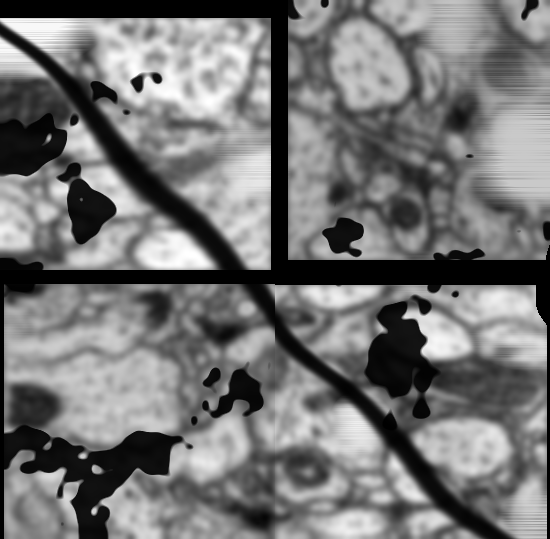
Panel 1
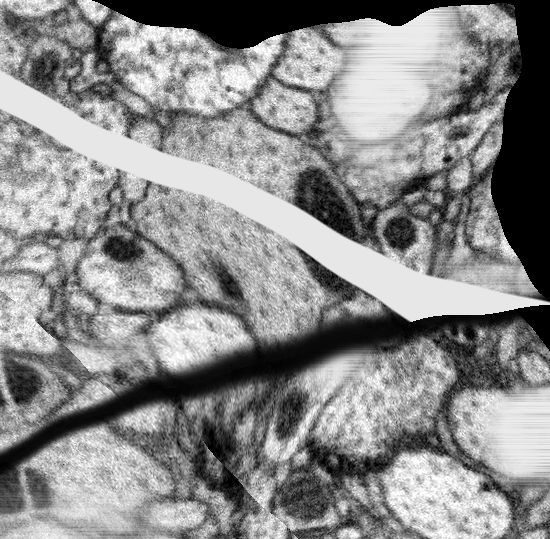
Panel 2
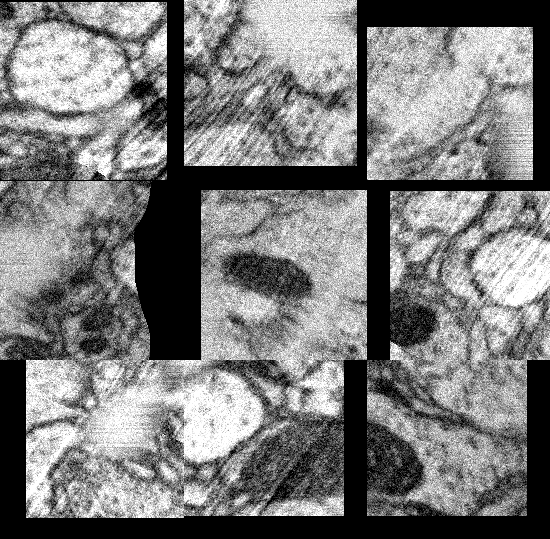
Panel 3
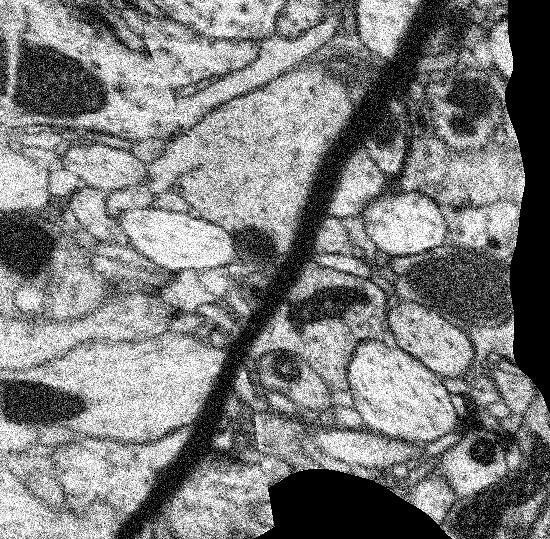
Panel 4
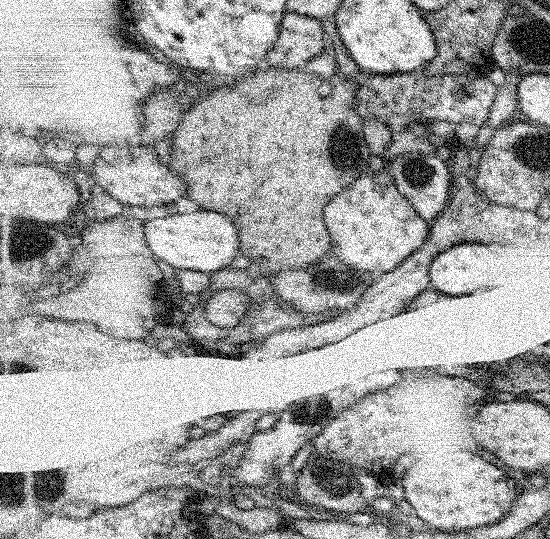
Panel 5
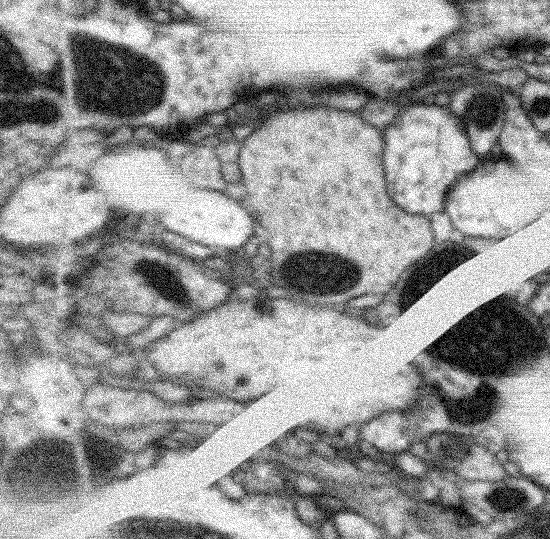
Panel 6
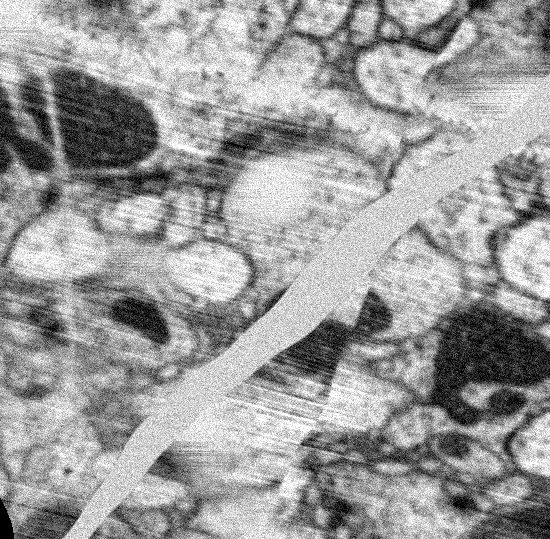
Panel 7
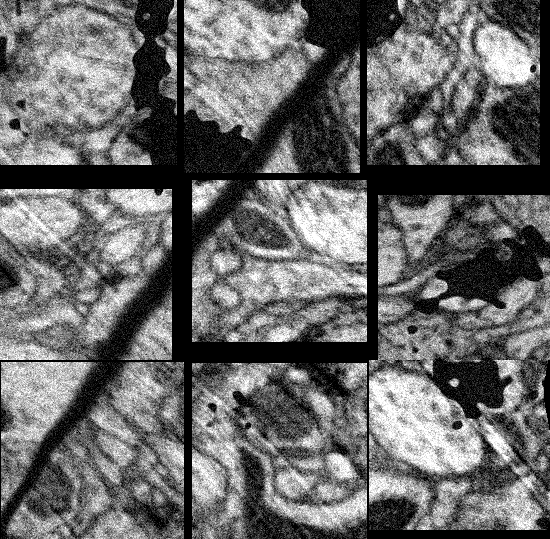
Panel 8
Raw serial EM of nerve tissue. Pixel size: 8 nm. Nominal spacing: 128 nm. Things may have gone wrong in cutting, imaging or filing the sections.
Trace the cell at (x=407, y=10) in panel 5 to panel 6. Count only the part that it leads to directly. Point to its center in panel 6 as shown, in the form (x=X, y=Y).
(x=404, y=22)

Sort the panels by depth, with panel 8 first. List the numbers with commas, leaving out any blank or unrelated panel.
8, 2, 5, 1, 4, 3, 7, 6

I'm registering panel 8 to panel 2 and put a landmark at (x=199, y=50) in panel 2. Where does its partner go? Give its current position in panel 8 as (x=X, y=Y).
(x=239, y=2)

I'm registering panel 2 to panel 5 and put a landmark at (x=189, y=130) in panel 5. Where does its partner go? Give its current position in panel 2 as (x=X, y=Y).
(x=154, y=202)

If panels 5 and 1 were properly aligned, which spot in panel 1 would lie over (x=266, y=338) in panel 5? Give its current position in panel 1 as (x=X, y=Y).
(x=250, y=327)

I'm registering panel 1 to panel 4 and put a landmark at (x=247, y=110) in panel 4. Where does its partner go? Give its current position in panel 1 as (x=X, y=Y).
(x=216, y=195)

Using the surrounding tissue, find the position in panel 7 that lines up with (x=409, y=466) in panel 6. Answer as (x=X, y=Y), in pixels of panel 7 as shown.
(x=419, y=462)

